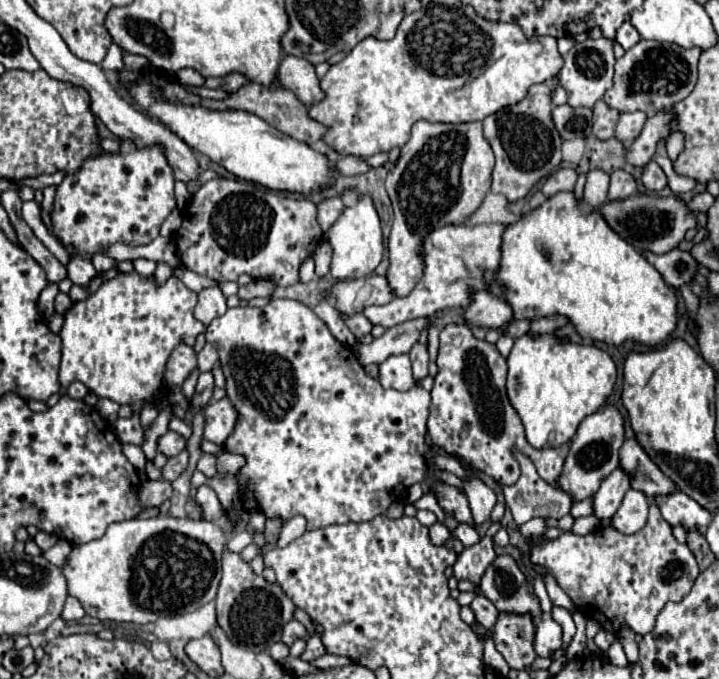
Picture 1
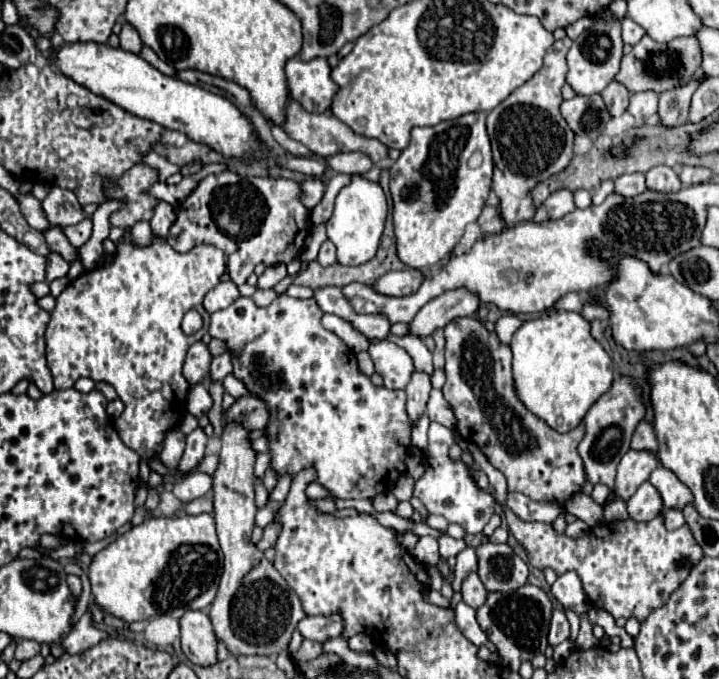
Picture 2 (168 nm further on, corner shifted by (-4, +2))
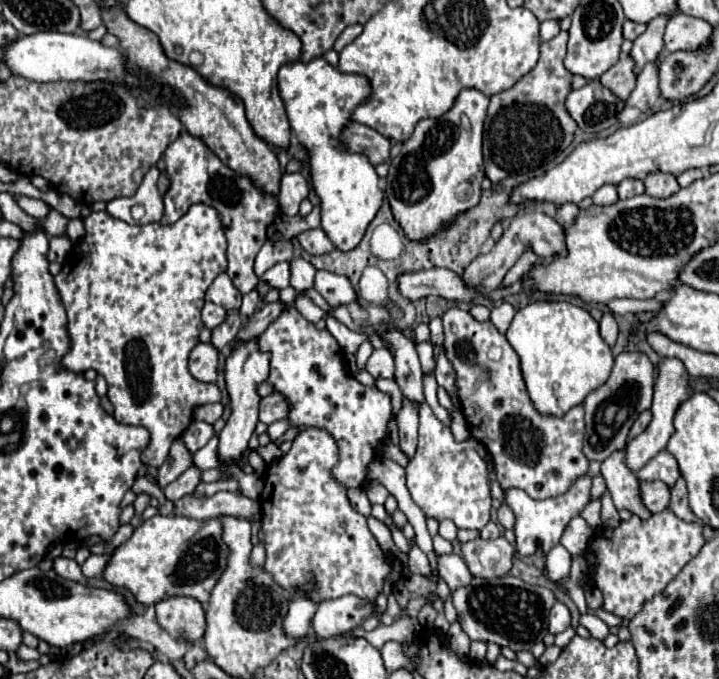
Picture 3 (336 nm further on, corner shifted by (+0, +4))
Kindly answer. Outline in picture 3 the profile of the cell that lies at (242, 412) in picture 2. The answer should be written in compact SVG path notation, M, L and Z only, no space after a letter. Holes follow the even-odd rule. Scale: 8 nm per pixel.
M271 393L271 395L267 395L267 397L261 399L259 421L271 425L273 421L285 419L287 417L287 411L289 411L289 407L285 405L285 397L281 397L279 393Z

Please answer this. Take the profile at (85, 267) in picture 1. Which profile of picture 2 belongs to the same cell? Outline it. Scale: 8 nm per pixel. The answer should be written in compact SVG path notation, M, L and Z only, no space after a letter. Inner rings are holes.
M49 227L49 229L45 229L43 237L45 237L45 241L47 241L49 249L51 249L51 251L55 251L55 253L59 253L59 255L63 255L63 259L65 259L65 261L69 261L69 263L71 263L71 261L79 259L77 249L69 243L69 239L63 235L63 231L61 231L59 227Z

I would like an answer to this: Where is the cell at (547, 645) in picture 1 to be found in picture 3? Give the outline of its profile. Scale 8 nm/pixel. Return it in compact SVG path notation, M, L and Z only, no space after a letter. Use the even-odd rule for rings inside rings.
M555 603L553 609L551 609L551 615L549 615L549 633L551 635L559 635L563 633L567 627L571 625L571 615L569 615L569 609L563 605L563 603Z

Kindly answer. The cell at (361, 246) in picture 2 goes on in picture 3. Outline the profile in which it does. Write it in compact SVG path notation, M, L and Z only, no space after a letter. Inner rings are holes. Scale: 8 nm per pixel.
M315 57L309 63L285 63L279 69L279 93L291 129L311 155L311 179L321 199L321 229L339 251L353 251L377 215L383 191L379 189L379 177L369 159L359 153L343 153L337 137L349 123L351 111L369 97L369 81L361 75L339 73L323 57Z

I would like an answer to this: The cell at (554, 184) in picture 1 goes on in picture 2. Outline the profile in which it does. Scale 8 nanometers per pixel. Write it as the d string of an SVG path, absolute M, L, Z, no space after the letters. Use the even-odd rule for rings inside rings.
M567 189L555 191L555 193L545 201L545 209L547 209L547 213L549 213L549 219L561 219L561 217L565 217L567 213L571 213L571 211L575 209L573 193L567 191Z

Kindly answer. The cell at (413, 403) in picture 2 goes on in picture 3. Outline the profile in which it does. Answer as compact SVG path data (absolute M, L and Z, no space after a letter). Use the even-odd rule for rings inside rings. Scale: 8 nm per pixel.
M403 399L403 407L397 413L397 429L401 451L407 453L409 457L417 449L417 425L419 425L419 403Z

